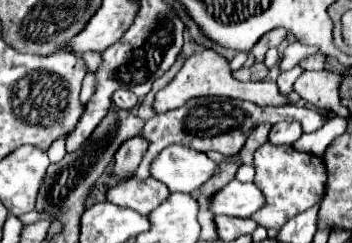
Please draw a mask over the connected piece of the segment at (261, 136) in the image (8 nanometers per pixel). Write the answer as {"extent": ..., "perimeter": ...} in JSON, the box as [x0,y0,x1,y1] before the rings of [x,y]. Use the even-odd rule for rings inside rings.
{"extent":[240,125,270,165],"perimeter":[[[266,125],[266,127],[256,127],[256,129],[248,135],[248,139],[246,139],[246,143],[244,143],[242,151],[240,151],[240,159],[242,159],[244,165],[252,165],[252,155],[254,155],[254,151],[256,151],[262,143],[268,141],[268,131],[270,131],[270,125]]]}

